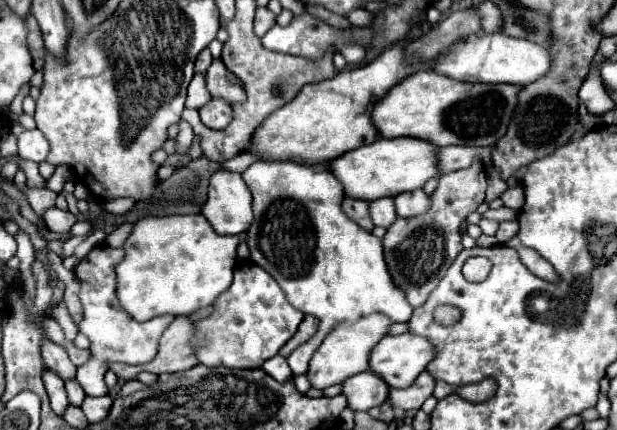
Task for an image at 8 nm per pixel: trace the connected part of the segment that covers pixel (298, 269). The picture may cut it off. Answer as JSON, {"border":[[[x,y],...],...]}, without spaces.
{"border":[[[256,162],[242,174],[248,190],[252,192],[252,210],[254,222],[248,230],[248,248],[250,260],[264,268],[286,292],[286,298],[294,308],[304,314],[312,314],[320,320],[318,332],[300,348],[296,348],[288,364],[294,374],[306,374],[308,362],[322,344],[324,336],[332,332],[332,328],[340,322],[356,322],[362,316],[370,316],[382,312],[390,316],[394,322],[408,322],[412,316],[412,306],[406,302],[404,292],[400,292],[394,282],[390,282],[390,272],[384,262],[382,240],[376,238],[372,232],[360,228],[354,220],[350,220],[342,212],[344,188],[338,184],[338,178],[330,174],[326,168],[318,166],[304,166],[294,162]]]}

